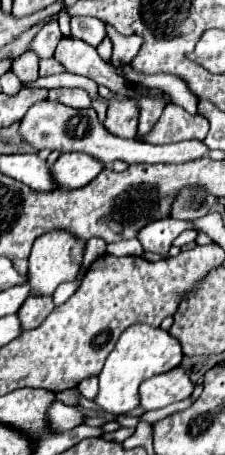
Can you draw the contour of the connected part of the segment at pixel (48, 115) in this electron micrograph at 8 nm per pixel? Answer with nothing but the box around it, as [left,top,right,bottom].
[18,100,208,164]

